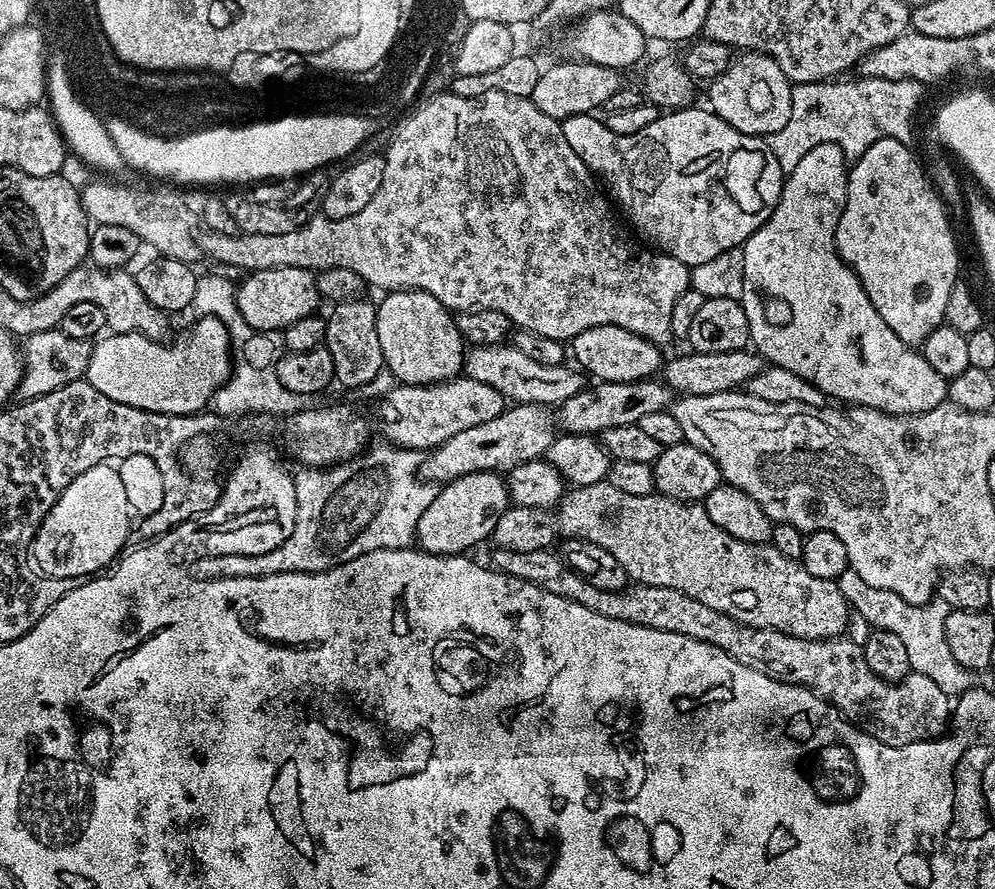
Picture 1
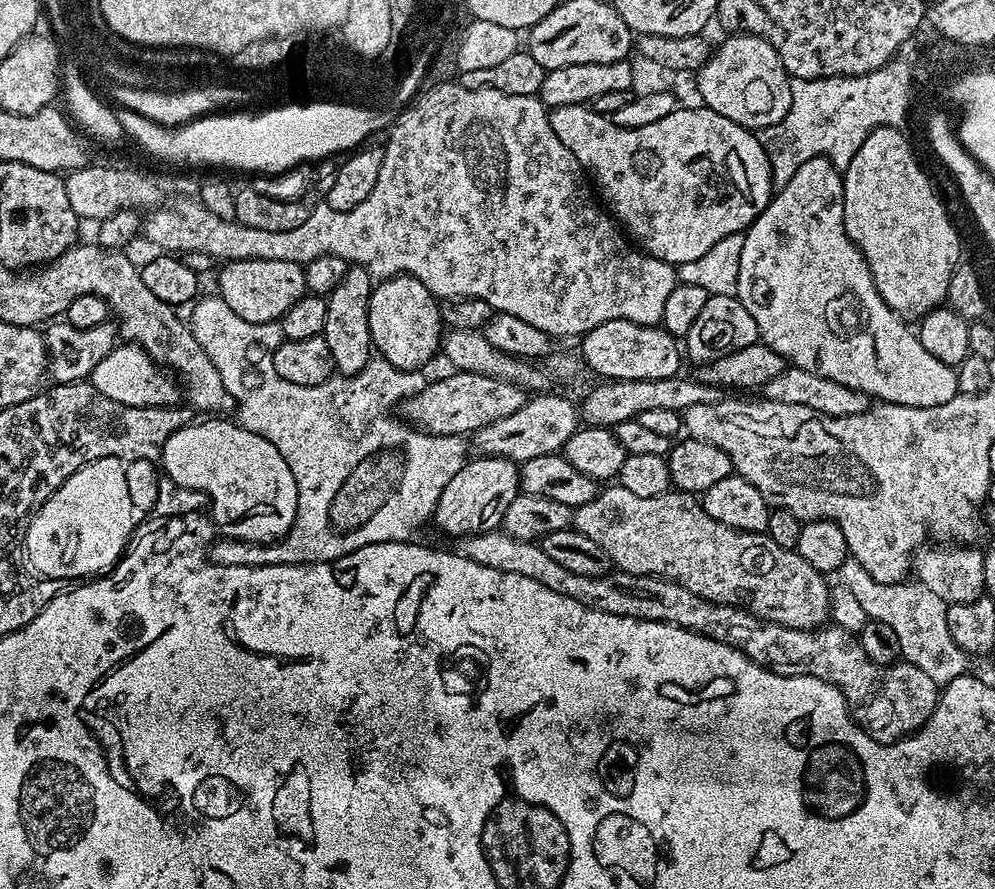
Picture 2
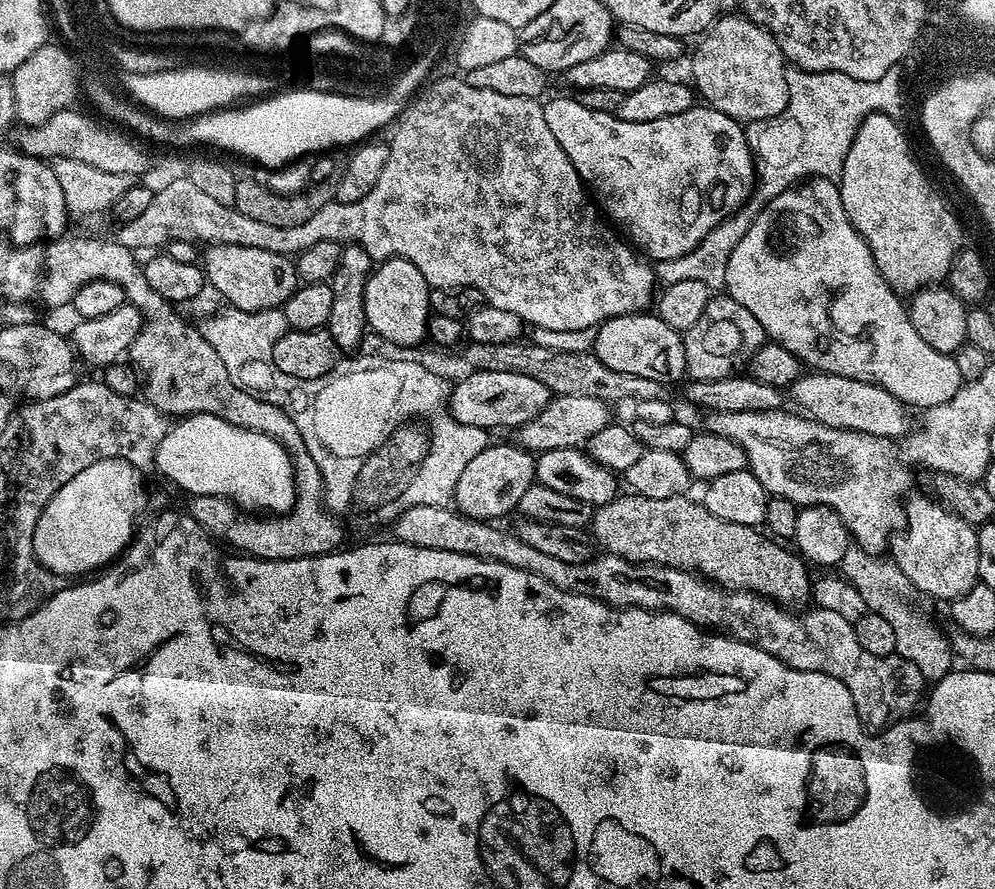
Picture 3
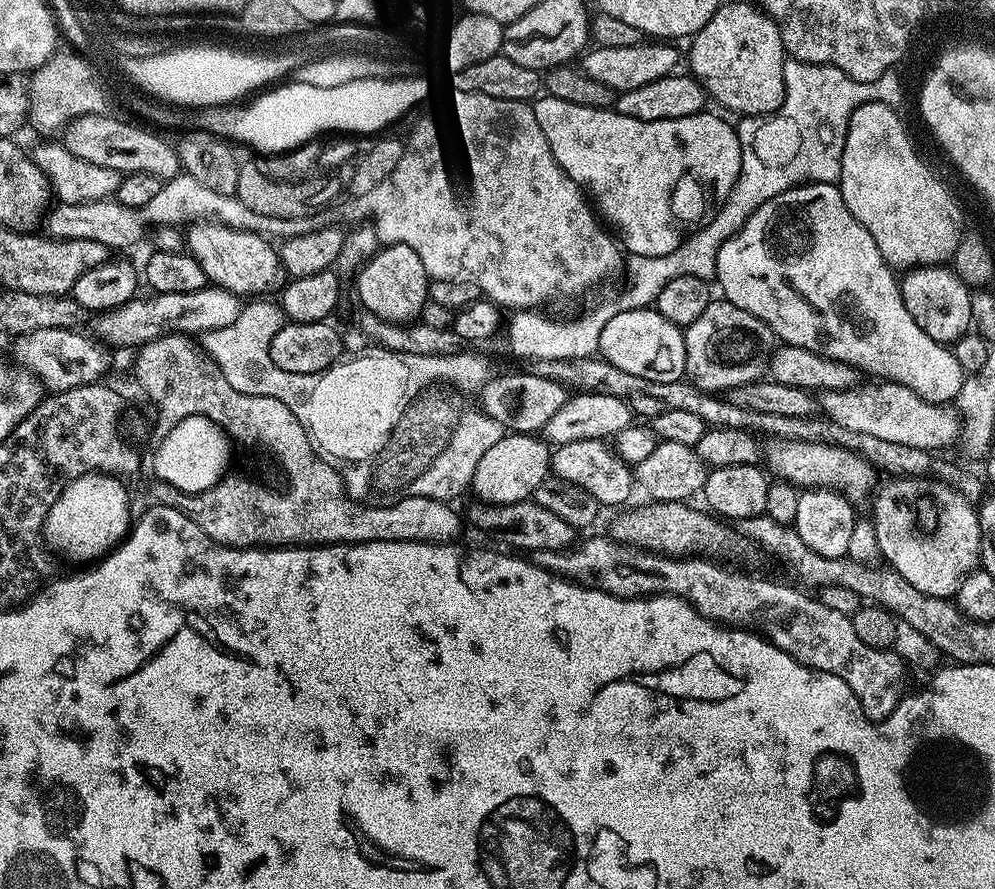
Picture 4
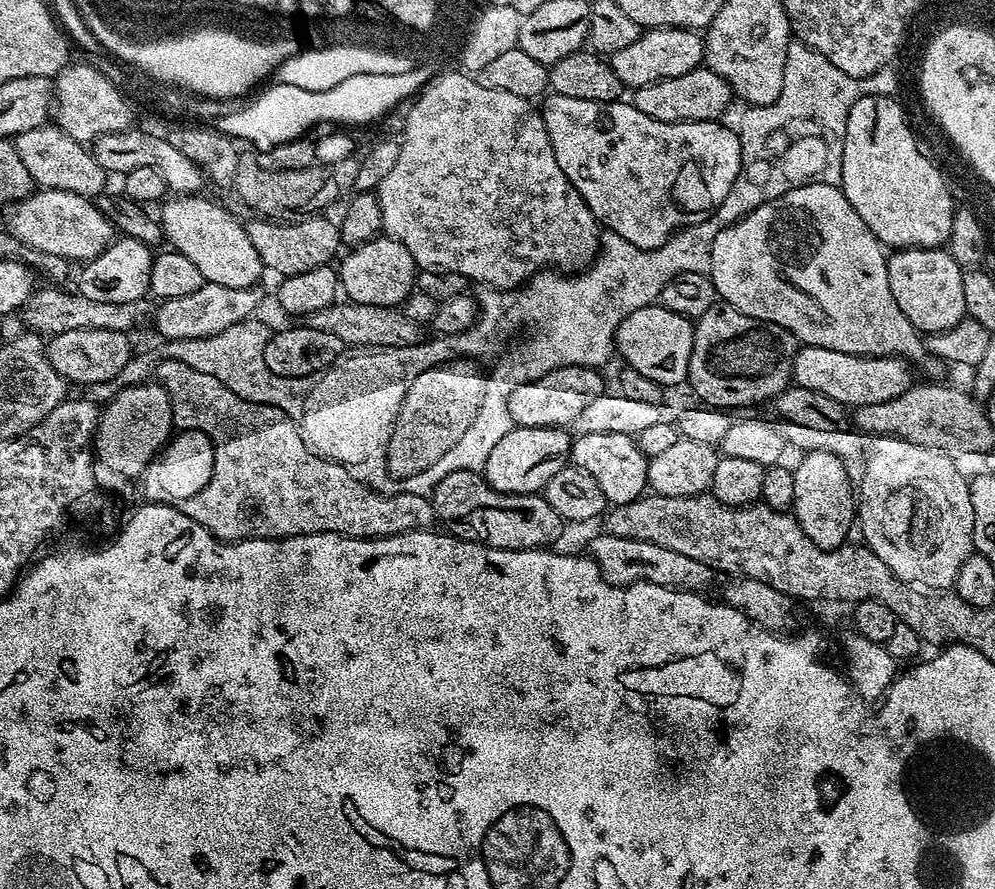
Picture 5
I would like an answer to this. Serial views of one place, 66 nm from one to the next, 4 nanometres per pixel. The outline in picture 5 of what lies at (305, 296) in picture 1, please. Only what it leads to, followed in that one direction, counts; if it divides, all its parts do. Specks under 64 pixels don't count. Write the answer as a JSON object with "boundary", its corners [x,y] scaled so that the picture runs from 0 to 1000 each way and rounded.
{"boundary":[[[181,218],[173,224],[159,238],[159,246],[165,253],[166,271],[199,299],[205,316],[236,324],[251,324],[262,318],[261,309],[266,309],[267,303],[244,251],[240,252],[223,231],[208,225],[205,218]]]}

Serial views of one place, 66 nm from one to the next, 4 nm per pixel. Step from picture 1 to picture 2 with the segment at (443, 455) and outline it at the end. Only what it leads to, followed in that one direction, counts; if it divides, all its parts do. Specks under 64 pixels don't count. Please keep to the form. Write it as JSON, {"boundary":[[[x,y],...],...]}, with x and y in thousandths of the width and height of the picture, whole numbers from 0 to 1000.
{"boundary":[[[539,443],[528,449],[525,461],[517,461],[510,470],[501,470],[492,479],[484,479],[473,487],[472,499],[483,513],[499,513],[510,517],[526,520],[533,515],[545,515],[545,511],[560,511],[573,497],[573,493],[584,480],[585,468],[567,445]]]}

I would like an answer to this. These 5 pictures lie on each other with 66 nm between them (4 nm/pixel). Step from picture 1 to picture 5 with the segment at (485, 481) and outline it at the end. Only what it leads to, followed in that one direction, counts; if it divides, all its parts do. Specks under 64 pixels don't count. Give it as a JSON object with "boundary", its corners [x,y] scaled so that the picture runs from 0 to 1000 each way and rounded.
{"boundary":[[[517,479],[509,488],[509,493],[501,493],[496,506],[492,506],[492,515],[488,515],[484,528],[486,541],[496,547],[496,551],[509,556],[546,555],[549,542],[553,542],[553,538],[557,538],[557,533],[561,533],[561,529],[565,529],[572,521],[575,496],[576,492],[566,480]]]}

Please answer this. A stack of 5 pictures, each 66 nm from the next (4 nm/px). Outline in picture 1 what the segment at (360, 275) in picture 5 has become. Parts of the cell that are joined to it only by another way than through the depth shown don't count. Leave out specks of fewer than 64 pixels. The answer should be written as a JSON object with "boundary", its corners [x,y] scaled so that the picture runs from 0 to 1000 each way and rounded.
{"boundary":[[[421,326],[390,328],[387,334],[386,339],[378,342],[378,366],[389,417],[395,424],[398,422],[402,432],[441,432],[461,424],[466,412],[468,382],[463,378],[455,352],[440,340],[436,331]]]}

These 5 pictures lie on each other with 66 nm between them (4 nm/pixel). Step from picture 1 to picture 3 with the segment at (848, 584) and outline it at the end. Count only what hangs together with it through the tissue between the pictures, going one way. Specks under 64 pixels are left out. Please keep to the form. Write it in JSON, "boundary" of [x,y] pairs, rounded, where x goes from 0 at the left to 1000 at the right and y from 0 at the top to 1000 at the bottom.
{"boundary":[[[854,612],[842,639],[845,649],[854,654],[866,668],[871,685],[885,691],[886,695],[897,705],[898,713],[902,714],[902,737],[923,749],[930,766],[946,765],[958,755],[959,735],[954,717],[951,713],[949,715],[941,703],[937,702],[925,687],[915,682],[914,673],[920,672],[922,664],[898,630]]]}

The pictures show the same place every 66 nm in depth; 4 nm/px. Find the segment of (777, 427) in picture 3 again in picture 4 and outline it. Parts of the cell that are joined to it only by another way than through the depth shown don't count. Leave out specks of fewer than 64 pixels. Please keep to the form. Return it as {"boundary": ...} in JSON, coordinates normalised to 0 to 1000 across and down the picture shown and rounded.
{"boundary":[[[777,494],[776,501],[770,504],[770,522],[776,525],[775,534],[783,538],[790,544],[797,546],[805,551],[809,549],[835,549],[837,553],[844,553],[852,564],[862,565],[862,562],[871,564],[877,557],[881,548],[882,535],[881,528],[875,524],[871,519],[860,508],[852,505],[843,504],[842,501],[817,499],[814,496]]]}

